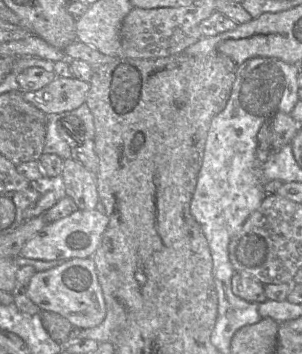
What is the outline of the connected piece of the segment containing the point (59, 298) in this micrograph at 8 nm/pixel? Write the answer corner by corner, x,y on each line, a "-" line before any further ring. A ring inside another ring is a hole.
90,257
69,259
54,268
36,271
23,292
41,311
57,313
75,328
96,327
106,317
106,303

